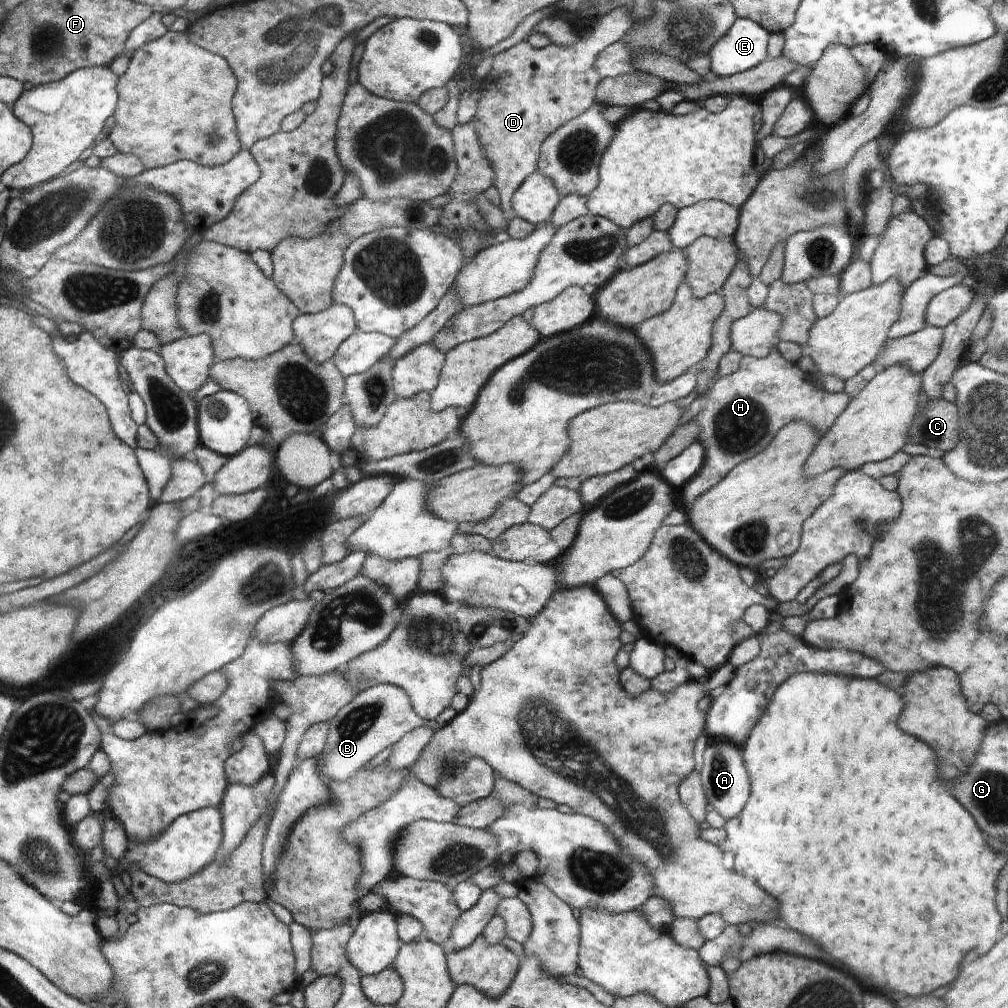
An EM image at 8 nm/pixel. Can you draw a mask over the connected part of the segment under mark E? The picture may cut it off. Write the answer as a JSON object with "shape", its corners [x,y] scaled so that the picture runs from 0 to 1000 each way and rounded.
{"shape":[[[733,17],[703,52],[705,71],[723,76],[744,69],[760,58],[760,46],[761,29],[746,19]]]}

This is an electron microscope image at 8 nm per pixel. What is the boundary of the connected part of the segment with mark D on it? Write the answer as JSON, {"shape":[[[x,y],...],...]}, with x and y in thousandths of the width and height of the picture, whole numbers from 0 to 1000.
{"shape":[[[611,7],[593,18],[585,34],[568,46],[546,43],[533,49],[518,41],[492,55],[488,69],[476,81],[480,94],[468,121],[483,160],[491,169],[489,184],[495,188],[495,205],[503,216],[510,213],[507,198],[511,190],[534,169],[536,144],[555,125],[577,114],[591,101],[591,86],[597,76],[590,62],[602,46],[617,39],[627,27],[626,8]]]}

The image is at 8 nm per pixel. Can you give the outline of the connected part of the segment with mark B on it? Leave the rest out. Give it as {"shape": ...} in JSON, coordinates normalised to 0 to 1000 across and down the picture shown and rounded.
{"shape":[[[381,678],[357,686],[343,700],[338,701],[327,716],[320,746],[313,752],[317,772],[324,772],[323,780],[329,775],[347,772],[373,748],[419,718],[409,702],[405,688],[398,681]]]}

